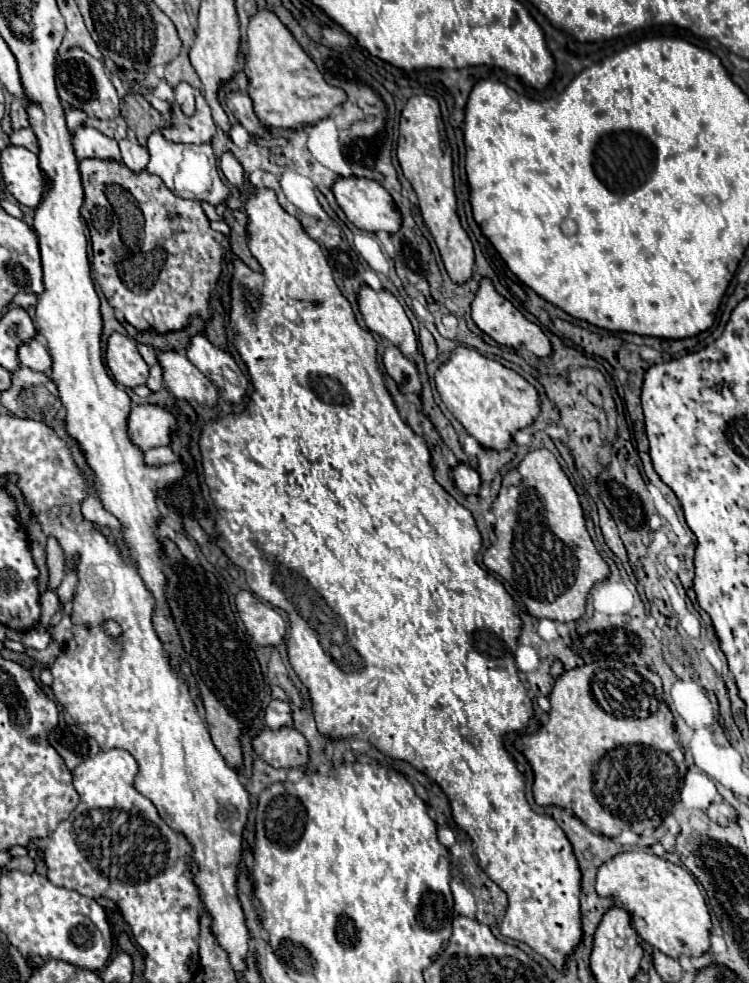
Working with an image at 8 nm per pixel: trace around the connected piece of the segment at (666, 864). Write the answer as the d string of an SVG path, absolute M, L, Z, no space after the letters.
M646 850L624 852L600 866L596 892L600 896L612 896L616 904L630 910L632 926L656 950L676 960L680 956L700 958L710 950L712 916L702 890L686 868Z

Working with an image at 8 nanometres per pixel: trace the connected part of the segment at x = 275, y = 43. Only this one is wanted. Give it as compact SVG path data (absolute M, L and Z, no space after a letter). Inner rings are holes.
M264 10L250 18L246 62L250 68L250 98L258 118L266 126L300 130L316 124L320 118L328 118L338 104L346 102L346 92L324 80L312 58L302 50L292 32L274 12Z

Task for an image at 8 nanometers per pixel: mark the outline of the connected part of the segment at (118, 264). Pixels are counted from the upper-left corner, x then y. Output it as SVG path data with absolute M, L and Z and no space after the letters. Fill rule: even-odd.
M80 160L80 176L84 186L82 216L90 228L94 248L92 266L108 304L122 312L124 320L140 332L156 330L156 334L168 334L168 330L184 330L194 316L208 322L212 318L210 298L222 272L224 236L210 228L200 202L174 196L160 178L146 170L134 174L128 166L108 160ZM170 212L176 212L178 218L170 220Z

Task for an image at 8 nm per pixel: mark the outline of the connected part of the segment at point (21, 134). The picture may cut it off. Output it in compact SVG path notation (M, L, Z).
M32 128L16 130L16 132L10 136L10 140L12 140L12 144L14 144L14 146L24 146L24 148L32 150L34 154L38 154L38 152L40 152L40 148L38 148L38 140L36 140L36 134L34 134L34 130L32 130Z

